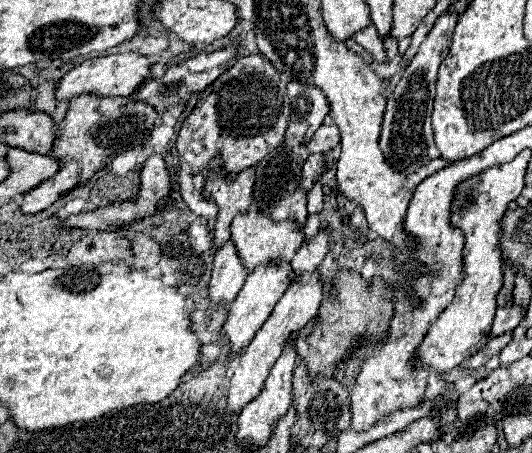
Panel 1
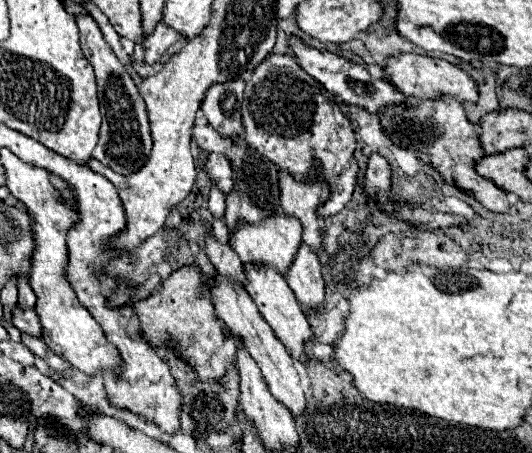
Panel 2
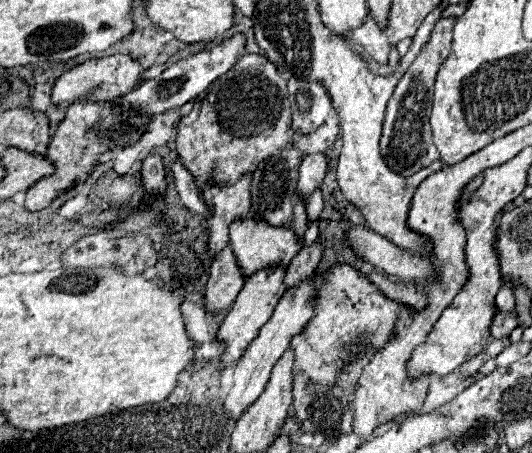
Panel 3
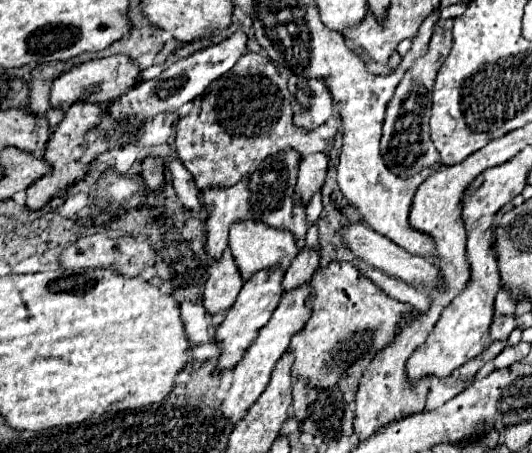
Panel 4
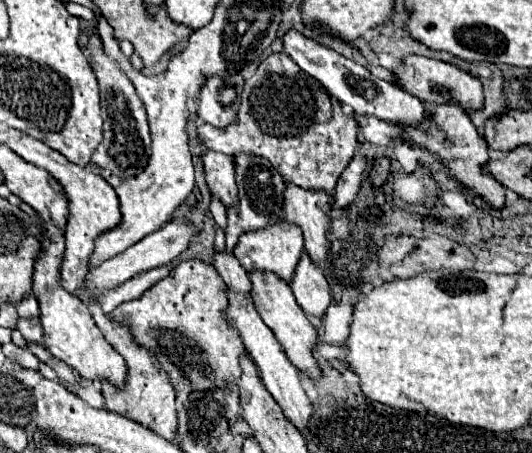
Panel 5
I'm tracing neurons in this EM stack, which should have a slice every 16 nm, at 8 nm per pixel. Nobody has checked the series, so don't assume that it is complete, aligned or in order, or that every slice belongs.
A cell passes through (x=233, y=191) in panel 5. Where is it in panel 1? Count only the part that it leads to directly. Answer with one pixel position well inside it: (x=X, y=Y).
(x=312, y=169)

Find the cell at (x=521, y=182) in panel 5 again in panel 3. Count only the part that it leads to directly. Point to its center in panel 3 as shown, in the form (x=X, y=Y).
(x=22, y=170)

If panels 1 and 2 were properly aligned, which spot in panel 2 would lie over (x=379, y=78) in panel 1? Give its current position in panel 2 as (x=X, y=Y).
(x=152, y=78)

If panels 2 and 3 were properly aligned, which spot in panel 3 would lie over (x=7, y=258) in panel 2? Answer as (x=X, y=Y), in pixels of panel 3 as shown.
(x=524, y=258)

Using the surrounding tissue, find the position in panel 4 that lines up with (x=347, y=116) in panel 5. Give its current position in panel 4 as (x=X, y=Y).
(x=184, y=116)

